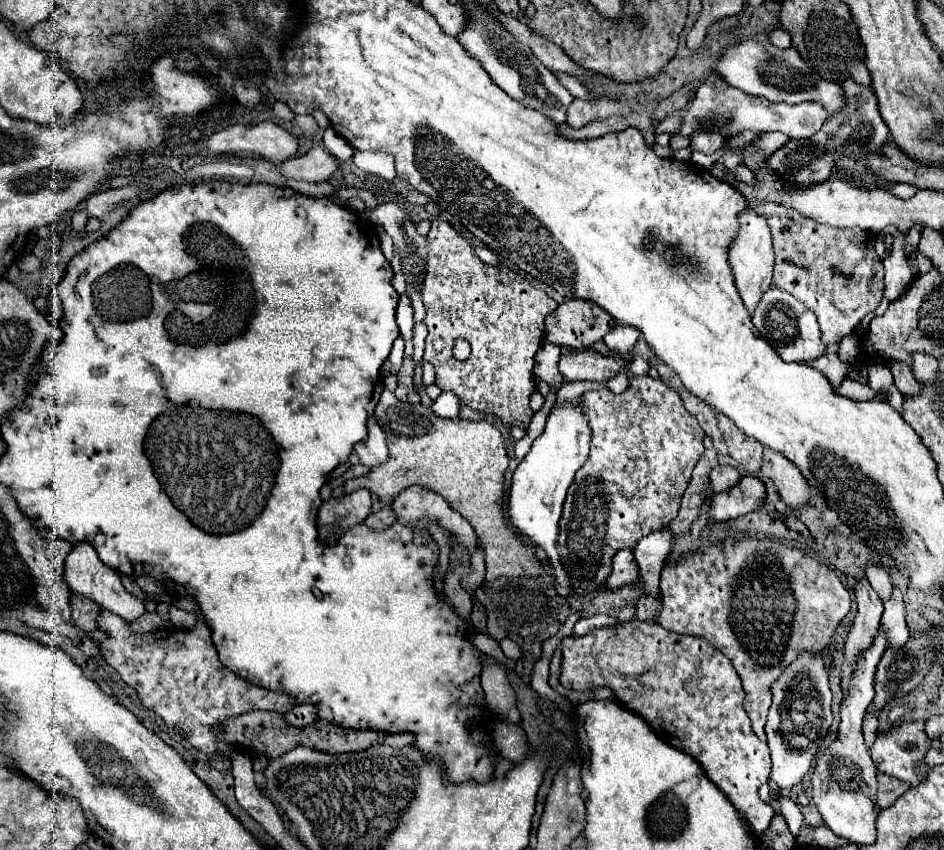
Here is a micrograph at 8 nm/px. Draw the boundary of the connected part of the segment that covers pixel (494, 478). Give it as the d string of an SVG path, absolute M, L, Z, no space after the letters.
M383 390L375 408L375 418L387 434L389 460L373 468L363 478L347 480L345 492L367 488L385 502L393 500L411 484L439 492L451 504L451 508L459 510L461 516L465 516L475 528L479 544L485 550L485 580L495 580L499 576L541 576L543 568L533 548L519 534L515 534L515 528L509 524L509 518L503 512L501 500L509 456L505 440L493 422L439 418L423 404L397 400L389 390Z

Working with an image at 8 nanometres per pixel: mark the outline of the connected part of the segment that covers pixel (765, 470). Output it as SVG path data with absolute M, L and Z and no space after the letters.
M765 448L763 462L761 462L761 474L775 482L775 486L787 506L796 509L811 501L809 486L807 486L805 478L801 476L799 468L795 468L795 464L791 464L779 452Z

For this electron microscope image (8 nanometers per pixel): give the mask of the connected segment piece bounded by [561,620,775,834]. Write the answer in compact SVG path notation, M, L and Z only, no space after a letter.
M629 620L615 626L593 628L585 636L569 636L561 642L563 662L561 662L561 684L571 690L591 690L591 688L611 688L617 702L627 710L639 714L651 730L671 746L693 756L703 768L705 776L741 810L753 832L763 834L775 816L773 808L759 798L759 786L769 780L771 758L769 746L763 744L751 730L747 712L743 710L743 686L735 672L731 660L713 648L701 636L677 634L661 628L657 622Z

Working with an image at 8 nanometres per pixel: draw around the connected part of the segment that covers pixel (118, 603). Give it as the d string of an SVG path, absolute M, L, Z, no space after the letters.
M83 542L83 544L75 544L73 552L71 552L71 554L67 556L67 560L65 560L63 580L65 580L65 584L69 586L71 592L81 594L81 596L97 602L103 610L109 610L109 612L121 616L121 618L127 620L127 622L135 622L135 620L145 612L143 602L141 602L139 598L131 596L131 594L123 588L119 574L117 574L115 570L107 568L107 566L99 560L99 556L97 556L97 552L91 548L91 544L85 544L85 542Z

